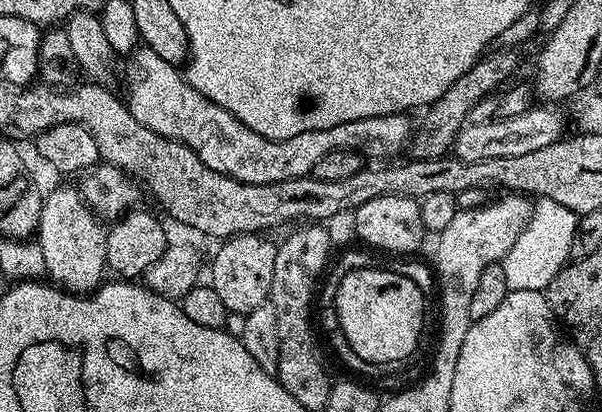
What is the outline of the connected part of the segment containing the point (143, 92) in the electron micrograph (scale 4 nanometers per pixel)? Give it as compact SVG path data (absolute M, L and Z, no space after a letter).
M144 44L138 45L124 62L123 98L131 116L135 116L139 124L151 128L151 132L191 148L207 168L215 168L215 172L223 172L243 184L275 184L292 178L308 178L315 164L319 164L327 152L336 150L354 150L365 160L393 160L401 149L404 151L408 147L415 130L414 123L409 123L408 113L388 114L347 120L347 124L335 124L335 128L299 132L299 136L287 140L267 140L259 136L259 132L251 132L251 128L227 112L227 108L219 108L219 104L191 88L178 67L167 64L167 60Z

